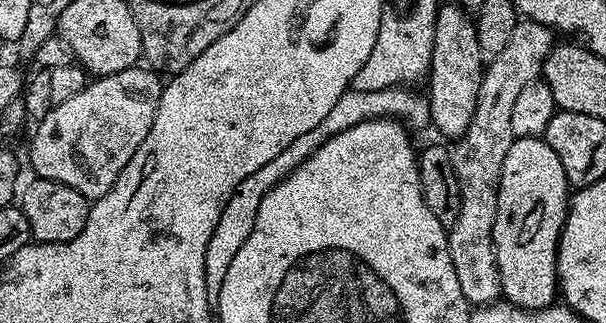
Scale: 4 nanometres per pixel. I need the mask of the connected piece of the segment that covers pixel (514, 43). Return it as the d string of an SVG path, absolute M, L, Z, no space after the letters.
M529 19L518 20L504 51L489 58L482 75L472 123L468 123L468 131L464 131L464 135L457 138L450 149L456 183L460 183L460 215L448 229L450 254L452 267L456 267L456 279L460 279L460 291L464 291L467 301L474 307L495 304L502 291L492 243L492 227L496 223L504 155L508 155L508 147L512 147L515 138L512 107L520 91L524 91L528 83L539 80L542 64L555 44L555 30Z

